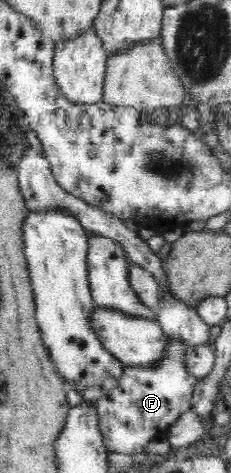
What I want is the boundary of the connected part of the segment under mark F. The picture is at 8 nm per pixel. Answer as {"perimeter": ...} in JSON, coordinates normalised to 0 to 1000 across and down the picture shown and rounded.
{"perimeter":[[[732,710],[732,717],[740,732],[727,734],[727,746],[710,751],[710,759],[693,759],[693,767],[675,767],[667,774],[541,774],[502,822],[485,822],[468,835],[411,850],[429,879],[433,915],[463,951],[541,958],[554,964],[615,956],[649,928],[658,928],[654,932],[675,928],[701,932],[745,894],[771,890],[805,869],[827,867],[827,841],[861,801],[831,795],[801,772],[810,736],[823,732],[745,715],[745,710]]]}

